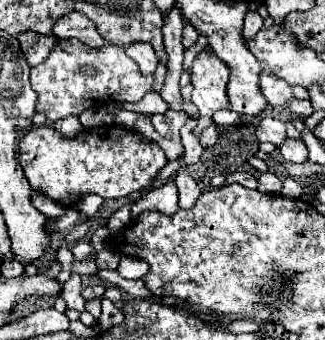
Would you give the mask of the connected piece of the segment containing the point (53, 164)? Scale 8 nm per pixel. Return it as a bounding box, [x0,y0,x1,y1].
[19,123,165,207]

